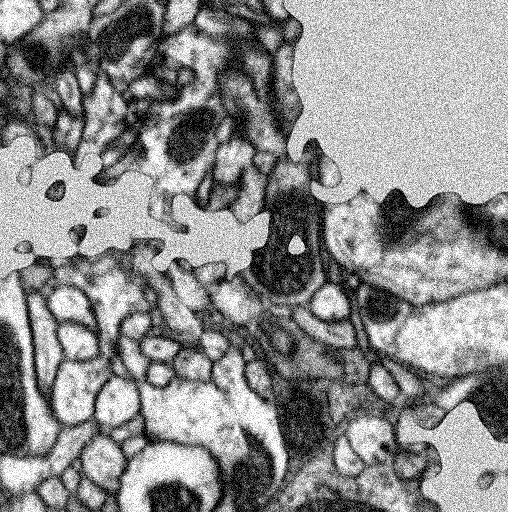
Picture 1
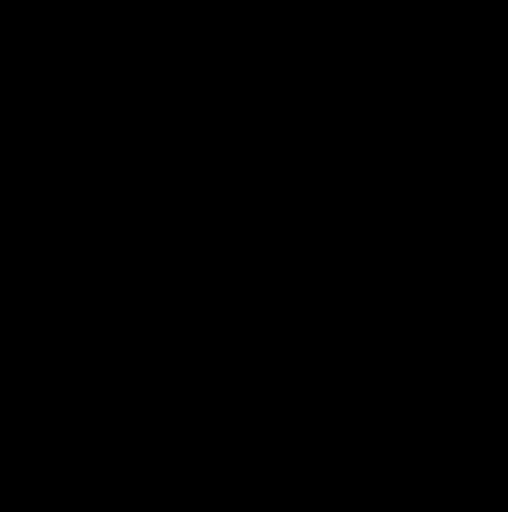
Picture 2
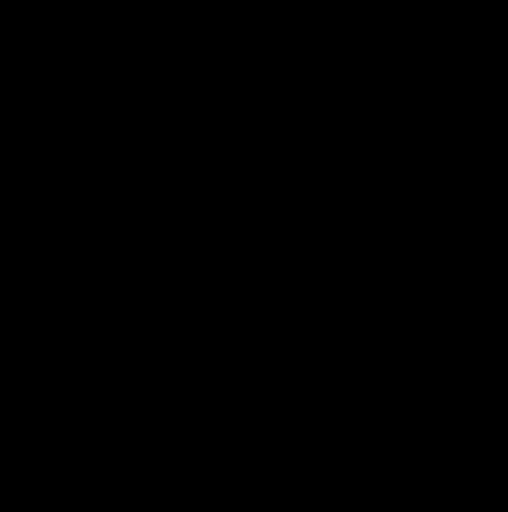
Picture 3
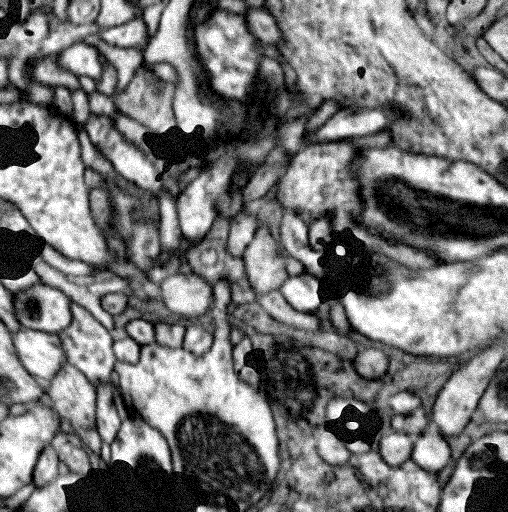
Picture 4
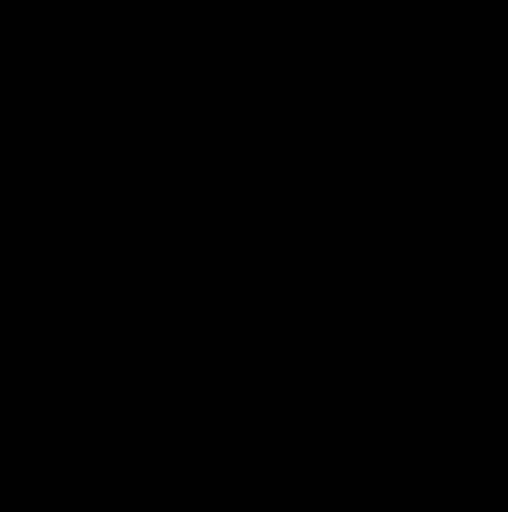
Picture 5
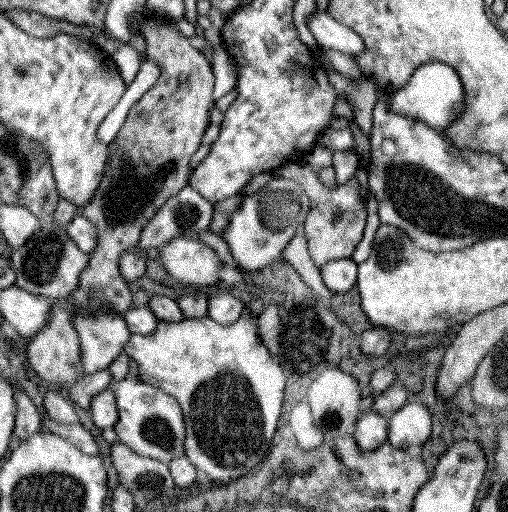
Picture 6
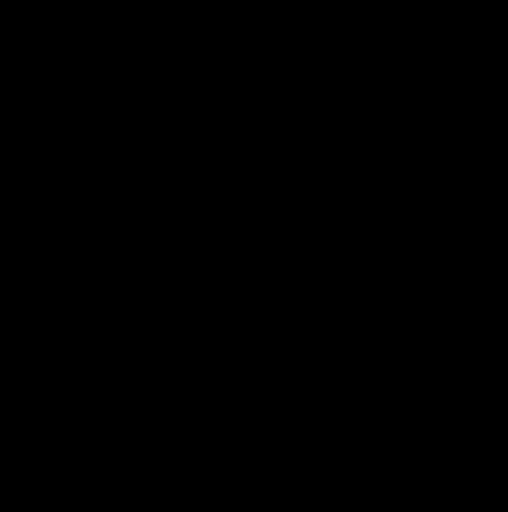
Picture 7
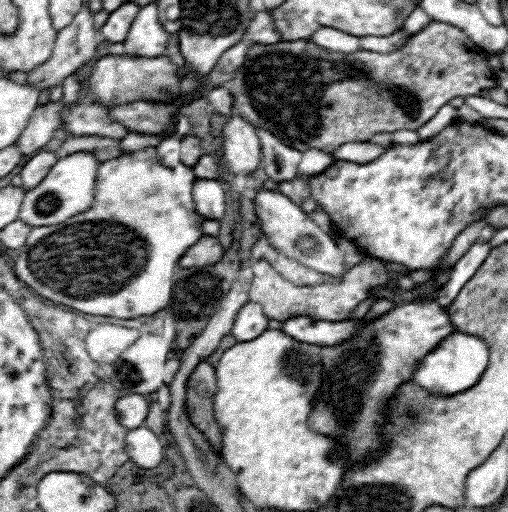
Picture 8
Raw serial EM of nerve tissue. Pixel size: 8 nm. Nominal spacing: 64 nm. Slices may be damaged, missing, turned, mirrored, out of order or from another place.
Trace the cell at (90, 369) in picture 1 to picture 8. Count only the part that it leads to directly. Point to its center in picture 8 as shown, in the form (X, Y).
(145, 37)

